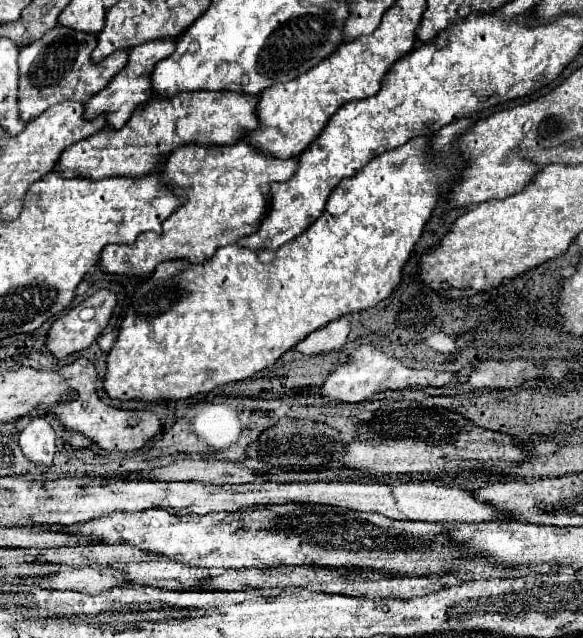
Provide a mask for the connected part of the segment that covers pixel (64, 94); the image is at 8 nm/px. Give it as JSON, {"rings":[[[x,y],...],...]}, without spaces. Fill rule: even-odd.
{"rings":[[[56,25],[42,39],[30,43],[28,47],[22,47],[20,55],[18,55],[20,121],[28,123],[56,103],[76,101],[76,103],[84,105],[90,101],[90,97],[100,93],[112,81],[112,77],[118,75],[120,69],[126,65],[128,51],[120,49],[118,53],[106,57],[102,63],[96,65],[90,59],[90,53],[94,51],[94,47],[96,47],[96,35],[74,31],[74,29],[68,29],[62,25]]]}

